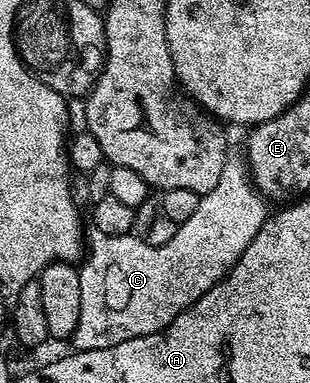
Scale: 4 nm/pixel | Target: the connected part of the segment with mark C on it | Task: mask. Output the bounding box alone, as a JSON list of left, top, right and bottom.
[70,125,269,351]

